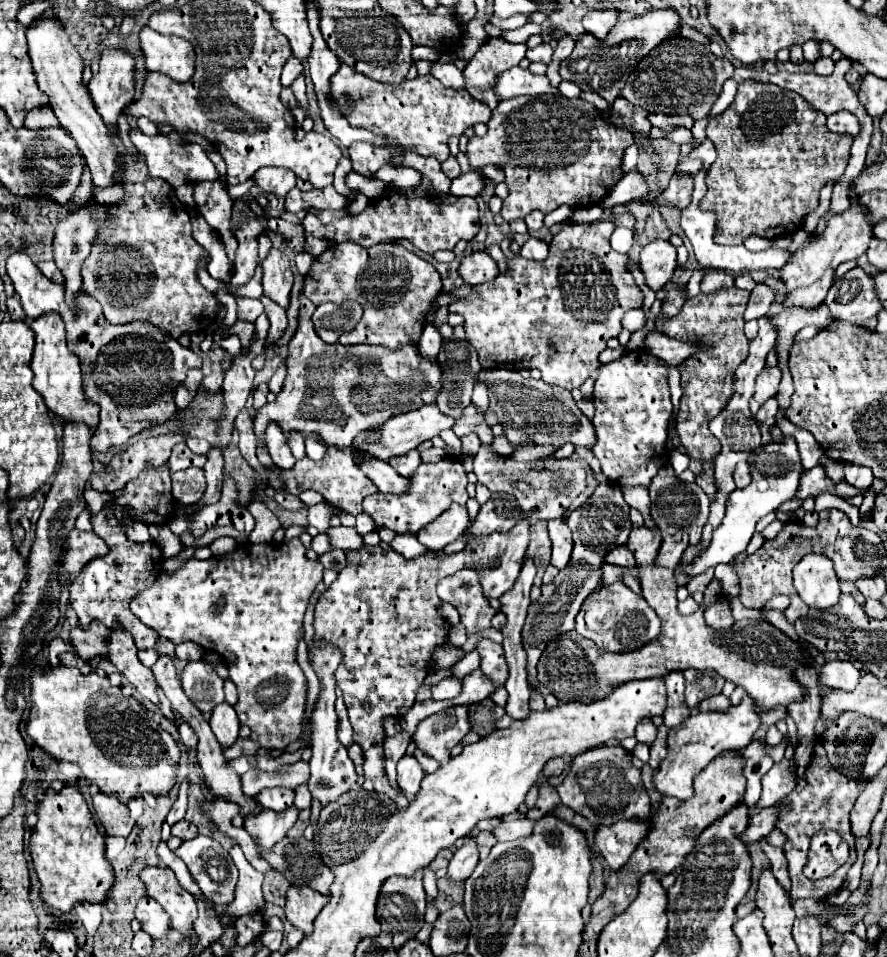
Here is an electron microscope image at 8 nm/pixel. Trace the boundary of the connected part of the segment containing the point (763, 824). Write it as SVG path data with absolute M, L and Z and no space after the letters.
M774 806L772 808L766 808L766 810L760 810L758 814L752 816L748 830L740 838L746 844L758 842L760 838L766 838L776 828L776 814L780 814L780 810L776 810Z

